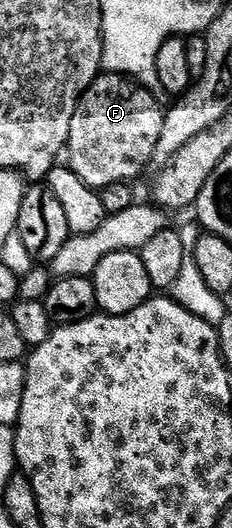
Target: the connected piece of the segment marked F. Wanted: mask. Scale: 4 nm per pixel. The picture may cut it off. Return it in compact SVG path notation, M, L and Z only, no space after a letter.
M100 74L75 107L69 138L65 145L65 160L90 188L135 182L151 164L157 138L165 115L160 97L147 91L141 84L118 74Z

